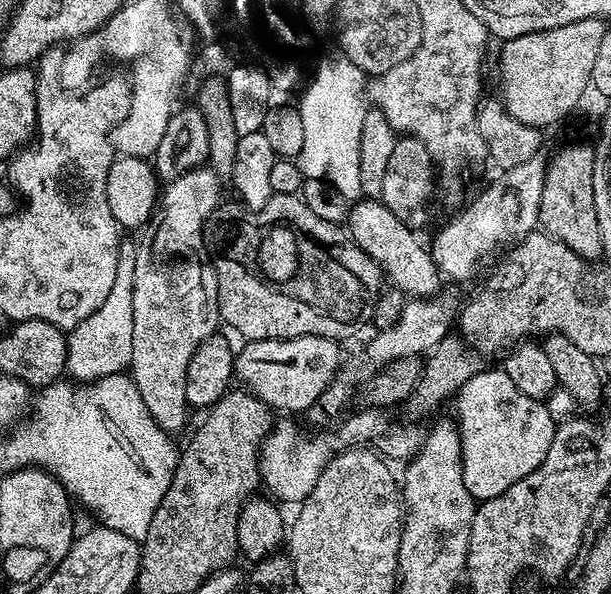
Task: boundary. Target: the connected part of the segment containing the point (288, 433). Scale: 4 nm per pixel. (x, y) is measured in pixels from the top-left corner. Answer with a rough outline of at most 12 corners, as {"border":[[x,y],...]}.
{"border":[[375,409],[336,433],[303,437],[276,420],[259,476],[280,502],[303,502],[339,453],[370,443],[384,458],[414,457],[421,433]]}

